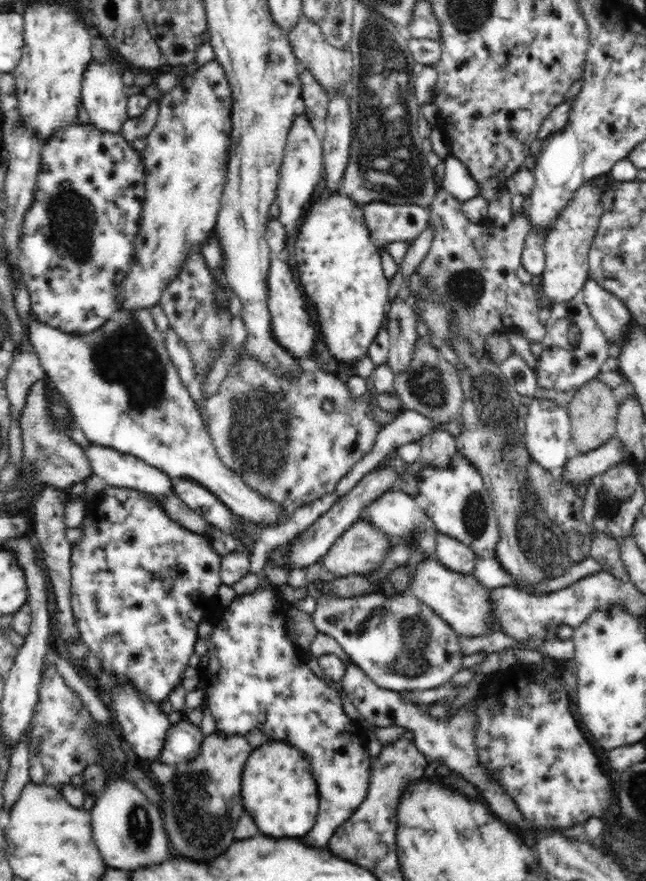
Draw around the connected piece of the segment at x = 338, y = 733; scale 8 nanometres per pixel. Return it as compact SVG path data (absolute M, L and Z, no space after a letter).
M265 572L259 574L260 586L254 590L254 592L248 592L248 594L237 595L232 604L229 604L222 611L222 618L220 622L214 625L213 634L206 640L208 647L208 664L206 672L209 675L209 690L205 693L204 705L208 706L208 710L214 716L216 721L217 732L227 734L228 736L234 736L234 734L241 734L245 736L248 732L252 732L254 728L257 728L260 732L263 732L271 740L279 740L286 744L292 745L294 748L301 750L305 757L311 762L312 776L317 784L317 791L319 792L319 809L316 814L316 824L314 828L300 837L306 844L310 846L326 846L328 840L332 838L334 831L343 825L352 816L353 812L356 812L356 808L364 802L364 796L368 794L368 784L370 784L370 770L372 768L372 756L366 751L366 744L358 744L358 738L354 740L354 734L359 731L359 725L352 718L348 718L346 712L344 712L344 704L338 690L329 686L324 679L315 675L313 670L307 665L307 657L304 652L300 650L289 638L287 633L287 610L289 608L288 603L283 598L280 598L275 594L275 588L272 583L265 576Z

